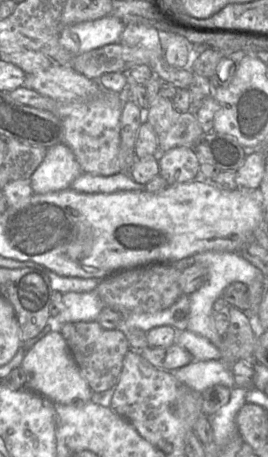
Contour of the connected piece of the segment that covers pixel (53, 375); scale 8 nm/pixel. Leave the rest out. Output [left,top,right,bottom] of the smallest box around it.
[20,327,93,405]

